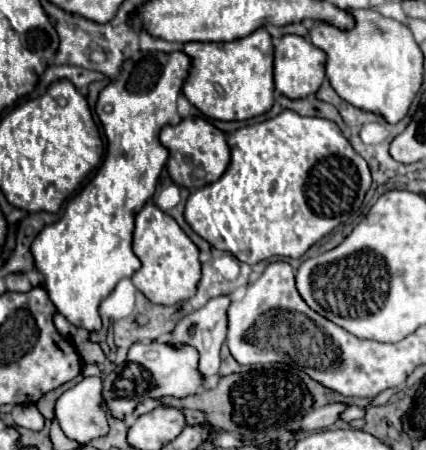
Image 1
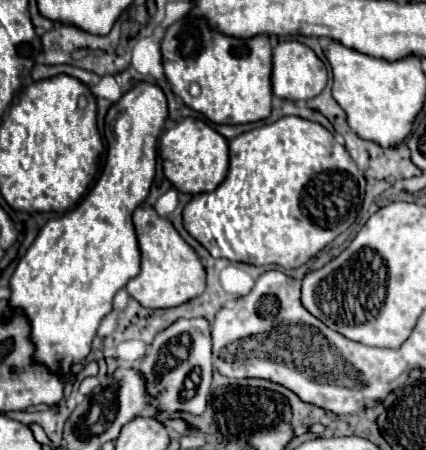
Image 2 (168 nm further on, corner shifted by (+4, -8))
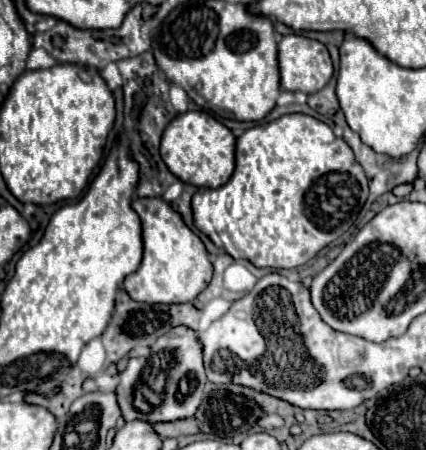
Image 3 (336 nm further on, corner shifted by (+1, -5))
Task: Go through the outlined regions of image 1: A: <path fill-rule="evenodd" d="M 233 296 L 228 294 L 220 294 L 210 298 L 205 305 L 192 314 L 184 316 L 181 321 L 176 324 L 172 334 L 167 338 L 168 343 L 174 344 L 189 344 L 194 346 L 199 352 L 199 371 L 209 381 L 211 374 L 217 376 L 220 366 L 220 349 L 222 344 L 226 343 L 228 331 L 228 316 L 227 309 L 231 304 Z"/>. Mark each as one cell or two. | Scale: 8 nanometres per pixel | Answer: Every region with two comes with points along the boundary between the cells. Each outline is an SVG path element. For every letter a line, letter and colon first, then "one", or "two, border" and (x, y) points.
A: one

